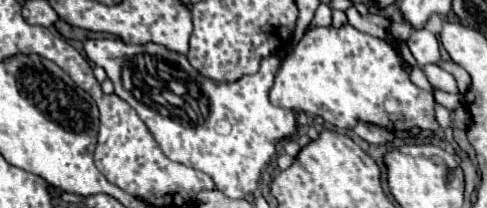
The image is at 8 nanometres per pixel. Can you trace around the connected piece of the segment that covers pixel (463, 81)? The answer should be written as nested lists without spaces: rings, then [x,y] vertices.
[[[450,60],[450,62],[438,62],[438,66],[442,66],[444,70],[448,70],[448,72],[456,78],[458,88],[468,88],[468,86],[470,86],[470,76],[468,76],[468,72],[466,72],[464,68],[460,68],[458,64],[454,64],[452,60]]]

